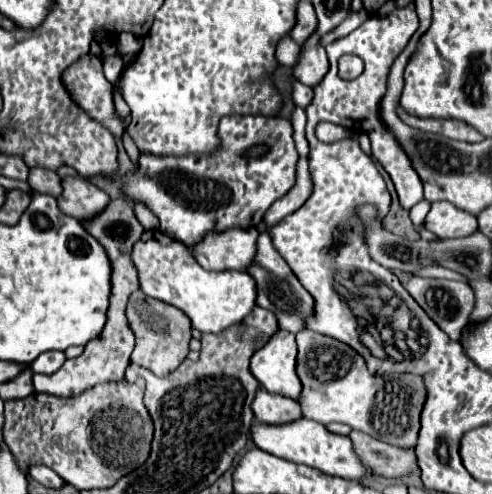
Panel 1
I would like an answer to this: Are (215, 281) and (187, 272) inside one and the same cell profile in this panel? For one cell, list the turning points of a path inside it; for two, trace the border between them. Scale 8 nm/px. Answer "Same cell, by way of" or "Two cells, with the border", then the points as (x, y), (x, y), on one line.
Same cell, by way of (202, 287)

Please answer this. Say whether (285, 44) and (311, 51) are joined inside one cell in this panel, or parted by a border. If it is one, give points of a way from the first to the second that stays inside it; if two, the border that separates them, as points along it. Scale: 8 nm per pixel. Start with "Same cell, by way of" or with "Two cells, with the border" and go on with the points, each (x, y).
Two cells, with the border (293, 67), (296, 67), (296, 64), (298, 64), (300, 56), (302, 55), (302, 45)

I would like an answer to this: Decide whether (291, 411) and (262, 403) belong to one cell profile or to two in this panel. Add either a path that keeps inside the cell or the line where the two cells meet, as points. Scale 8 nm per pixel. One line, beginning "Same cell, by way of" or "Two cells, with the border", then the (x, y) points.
Same cell, by way of (280, 404)

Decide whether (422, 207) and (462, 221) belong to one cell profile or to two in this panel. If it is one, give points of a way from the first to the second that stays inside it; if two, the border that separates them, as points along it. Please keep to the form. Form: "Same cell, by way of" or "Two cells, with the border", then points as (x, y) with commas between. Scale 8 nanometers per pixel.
Two cells, with the border (431, 203), (430, 211), (428, 212), (426, 219), (424, 220), (424, 228), (426, 230), (429, 230), (432, 234), (435, 234), (435, 238)

